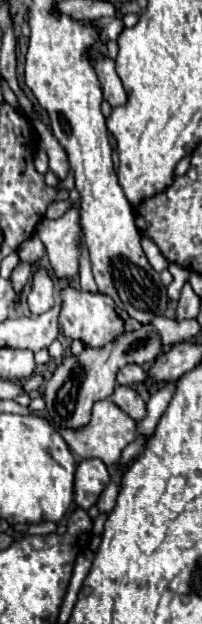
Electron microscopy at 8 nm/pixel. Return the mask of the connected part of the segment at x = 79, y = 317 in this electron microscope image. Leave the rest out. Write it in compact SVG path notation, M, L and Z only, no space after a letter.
M66 286L60 290L60 298L62 298L62 310L58 322L64 336L70 336L72 340L78 338L88 346L102 346L126 330L124 320L114 310L114 300L106 294L88 294L72 286Z

